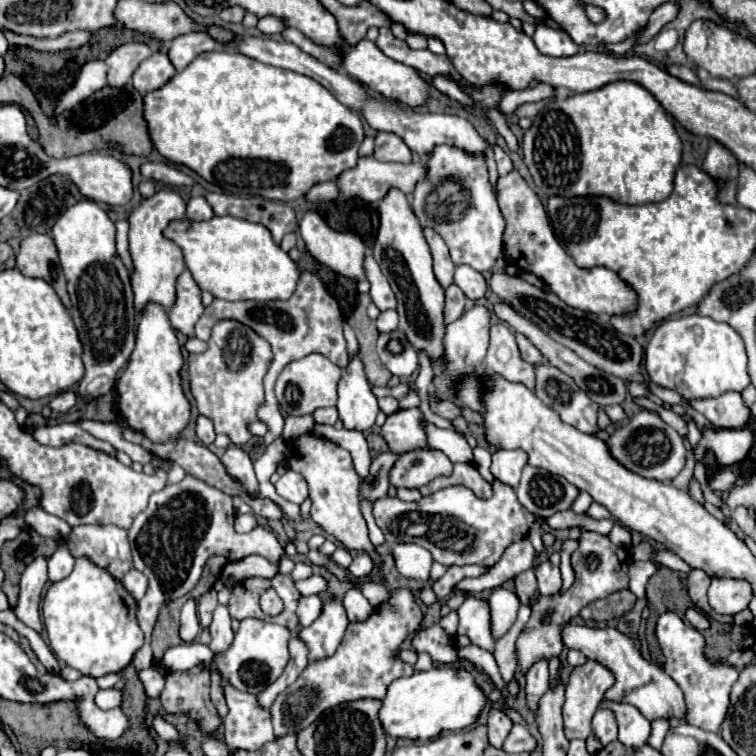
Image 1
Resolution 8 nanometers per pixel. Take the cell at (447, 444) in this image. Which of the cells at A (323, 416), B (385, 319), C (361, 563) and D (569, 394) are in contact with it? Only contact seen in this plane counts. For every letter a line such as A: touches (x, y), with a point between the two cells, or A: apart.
A: apart
B: apart
C: apart
D: apart

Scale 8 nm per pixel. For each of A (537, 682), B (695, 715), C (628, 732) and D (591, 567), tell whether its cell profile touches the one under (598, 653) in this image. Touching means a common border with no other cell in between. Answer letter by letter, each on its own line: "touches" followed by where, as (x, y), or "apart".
A: apart
B: touches (679, 687)
C: touches (631, 705)
D: touches (560, 633)

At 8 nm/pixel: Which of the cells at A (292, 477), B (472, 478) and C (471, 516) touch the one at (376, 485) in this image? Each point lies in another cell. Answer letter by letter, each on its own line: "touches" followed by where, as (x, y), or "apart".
A: apart
B: apart
C: touches (381, 497)

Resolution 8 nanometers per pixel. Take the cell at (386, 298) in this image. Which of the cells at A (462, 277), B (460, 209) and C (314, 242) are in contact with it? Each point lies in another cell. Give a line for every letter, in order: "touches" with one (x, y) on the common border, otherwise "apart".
A: apart
B: apart
C: touches (363, 265)

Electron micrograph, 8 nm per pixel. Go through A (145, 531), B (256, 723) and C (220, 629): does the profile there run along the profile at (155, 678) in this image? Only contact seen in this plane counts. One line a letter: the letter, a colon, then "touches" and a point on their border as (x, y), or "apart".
A: touches (147, 667)
B: apart
C: apart

